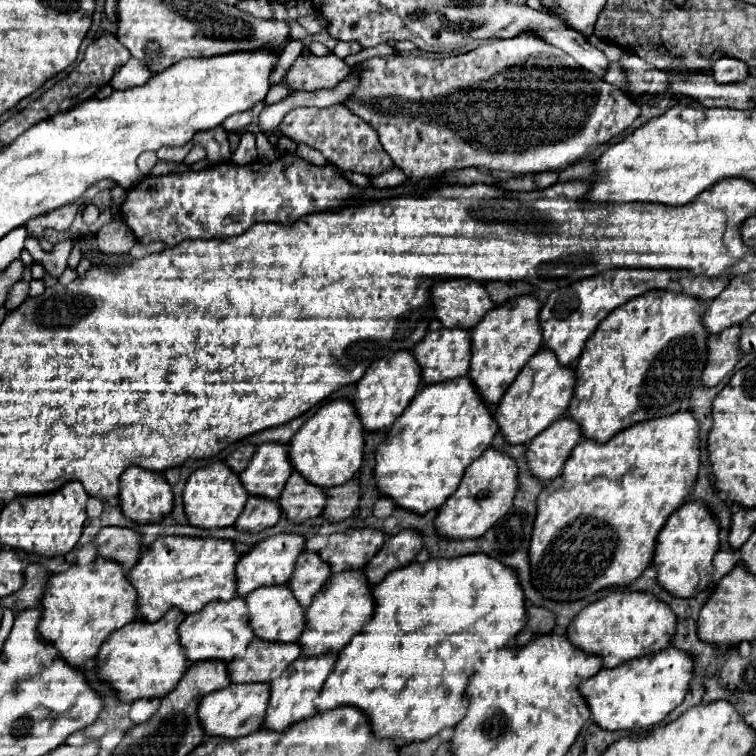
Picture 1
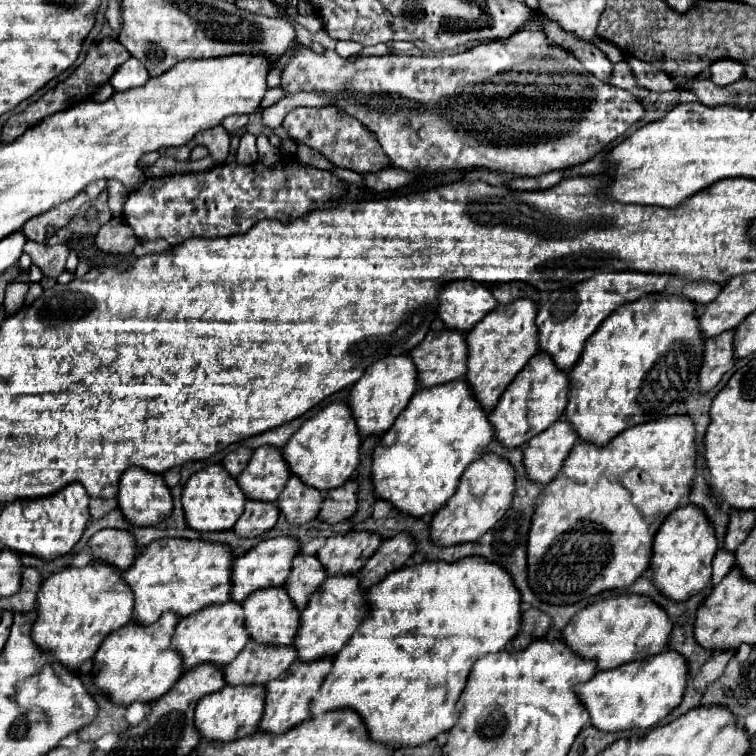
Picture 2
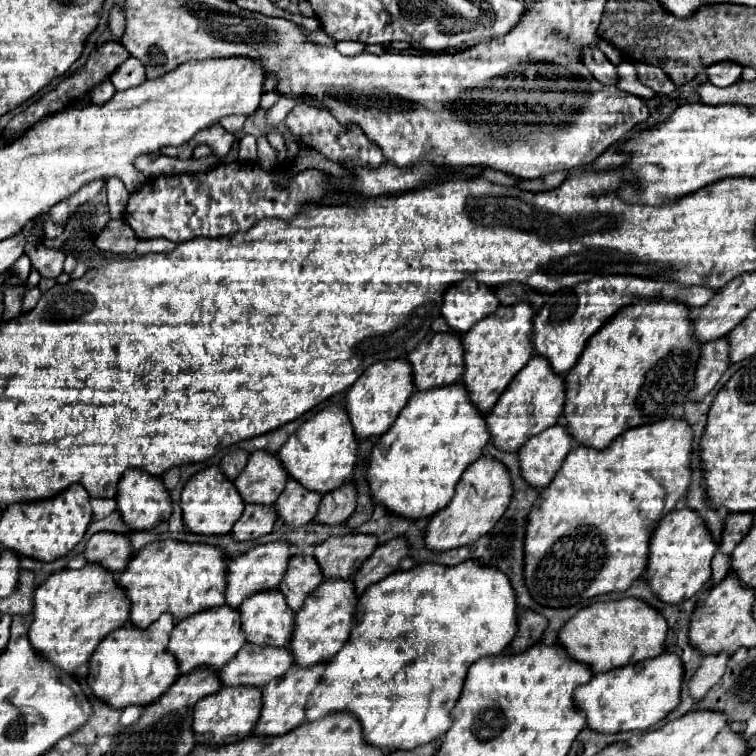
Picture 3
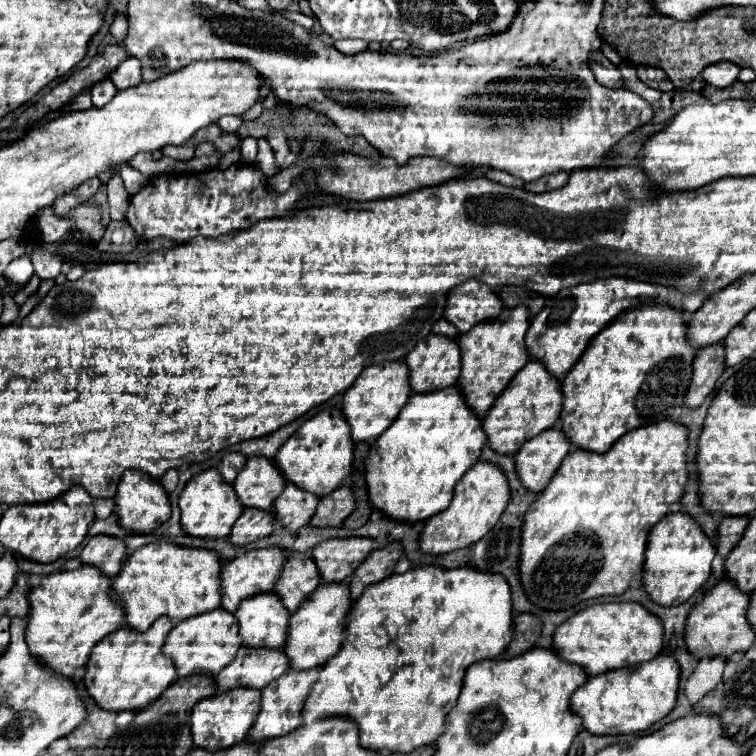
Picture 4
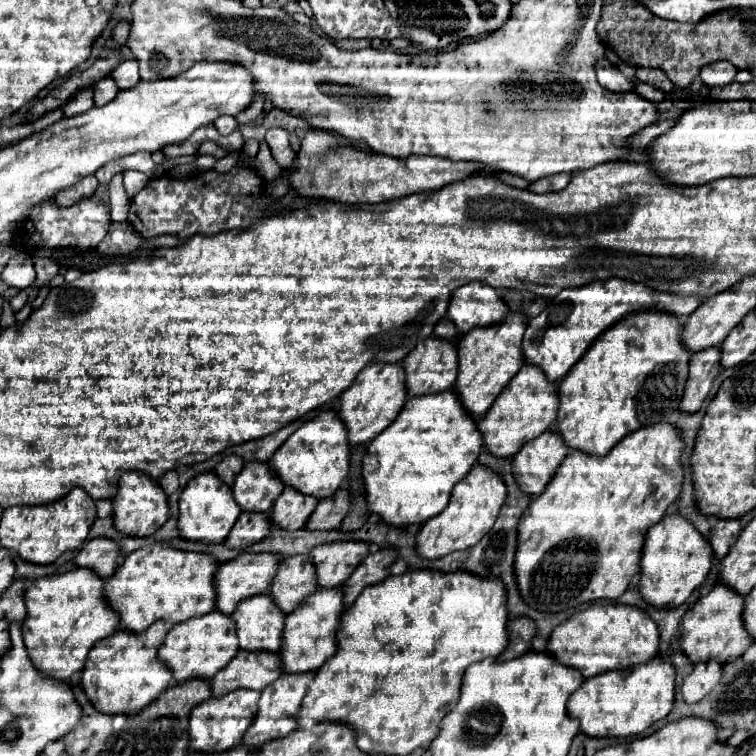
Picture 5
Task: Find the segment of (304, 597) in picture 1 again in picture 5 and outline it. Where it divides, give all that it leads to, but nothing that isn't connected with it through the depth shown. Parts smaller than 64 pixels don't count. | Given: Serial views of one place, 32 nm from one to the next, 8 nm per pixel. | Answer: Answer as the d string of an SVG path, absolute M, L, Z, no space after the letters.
M284 558L280 564L280 574L276 574L276 584L272 584L270 596L284 608L284 612L292 612L304 596L316 592L316 568L308 560L292 562L292 558Z

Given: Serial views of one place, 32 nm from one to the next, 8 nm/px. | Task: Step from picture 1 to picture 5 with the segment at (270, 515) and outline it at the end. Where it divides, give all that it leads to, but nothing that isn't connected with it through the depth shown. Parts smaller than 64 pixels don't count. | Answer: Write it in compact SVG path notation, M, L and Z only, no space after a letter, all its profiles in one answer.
M242 512L226 538L226 546L236 548L236 550L244 548L248 544L254 544L254 542L266 538L270 534L270 530L272 530L272 522L270 522L268 514Z

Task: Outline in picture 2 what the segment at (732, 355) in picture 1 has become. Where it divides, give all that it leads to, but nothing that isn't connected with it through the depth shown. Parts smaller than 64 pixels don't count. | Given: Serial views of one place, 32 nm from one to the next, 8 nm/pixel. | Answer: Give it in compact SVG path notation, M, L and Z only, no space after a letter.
M736 330L722 332L716 338L706 340L706 350L704 350L704 368L700 368L700 390L708 392L712 390L722 376L732 370L736 362L734 354L734 336Z

